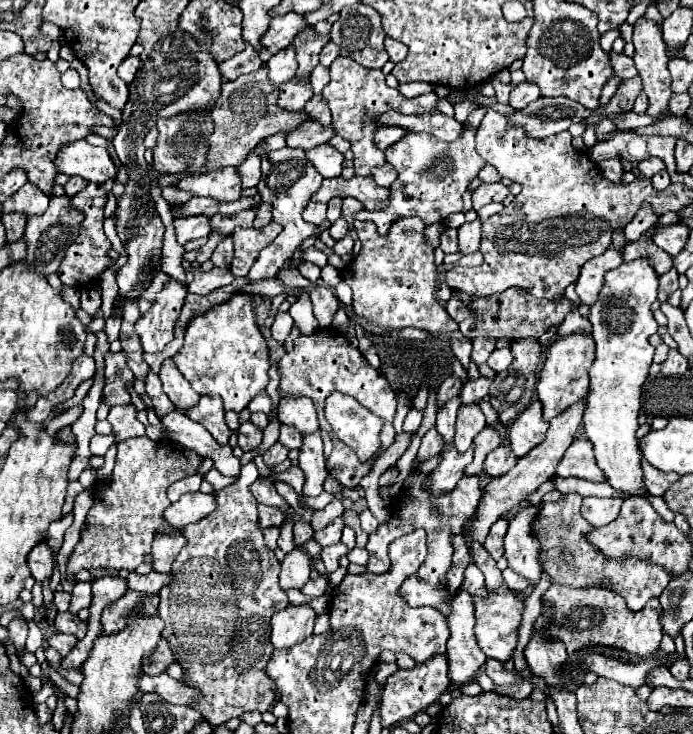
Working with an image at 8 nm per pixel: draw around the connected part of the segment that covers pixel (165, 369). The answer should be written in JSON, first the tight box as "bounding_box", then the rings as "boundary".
{"bounding_box":[160,358,198,410],"boundary":[[[166,358],[160,368],[160,380],[164,384],[164,392],[176,406],[176,410],[192,408],[198,402],[198,394],[190,388],[190,382],[178,372],[172,358]]]}

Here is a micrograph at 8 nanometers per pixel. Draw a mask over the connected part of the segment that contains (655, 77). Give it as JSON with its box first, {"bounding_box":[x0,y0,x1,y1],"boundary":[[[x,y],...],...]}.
{"bounding_box":[634,16,672,118],"boundary":[[[646,16],[638,18],[636,24],[634,24],[634,46],[636,46],[634,66],[636,66],[636,70],[638,70],[638,74],[642,78],[642,86],[644,86],[642,92],[650,100],[650,106],[648,106],[646,114],[650,114],[654,118],[660,118],[664,112],[668,112],[668,98],[672,94],[672,90],[670,90],[670,72],[668,72],[670,58],[666,54],[666,44],[662,40],[660,26],[654,20],[646,18]]]}

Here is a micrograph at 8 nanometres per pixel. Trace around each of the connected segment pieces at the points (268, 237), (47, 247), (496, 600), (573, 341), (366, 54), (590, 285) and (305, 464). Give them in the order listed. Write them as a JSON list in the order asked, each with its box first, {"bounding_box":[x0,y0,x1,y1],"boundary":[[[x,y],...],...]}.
[{"bounding_box":[230,222,282,276],"boundary":[[[270,222],[263,228],[236,228],[232,232],[232,240],[234,240],[234,260],[230,264],[232,274],[247,276],[250,266],[254,264],[260,251],[280,232],[282,232],[282,226],[276,222]]]},{"bounding_box":[24,194,84,276],"boundary":[[[66,194],[50,198],[50,206],[44,214],[28,216],[28,224],[26,224],[26,232],[24,232],[24,238],[28,244],[26,264],[44,276],[58,272],[58,266],[66,254],[66,248],[70,248],[70,244],[76,240],[76,236],[80,232],[82,220],[84,220],[84,214],[70,206],[70,198]]]},{"bounding_box":[472,544,524,662],"boundary":[[[472,544],[472,558],[474,564],[482,570],[482,574],[486,576],[486,588],[488,588],[488,596],[474,598],[474,606],[476,606],[476,640],[482,648],[482,652],[488,658],[494,658],[498,662],[508,662],[512,658],[512,652],[518,644],[518,628],[520,628],[520,620],[522,620],[522,610],[524,610],[524,602],[520,602],[514,592],[510,592],[502,580],[502,572],[496,568],[494,558],[480,546],[480,544]]]},{"bounding_box":[536,334,596,422],"boundary":[[[590,334],[562,336],[562,338],[554,340],[546,350],[548,350],[546,362],[540,372],[536,392],[538,392],[538,400],[542,402],[542,408],[544,408],[544,420],[548,422],[554,416],[558,416],[558,412],[566,410],[566,406],[572,406],[574,402],[578,402],[582,396],[588,394],[588,388],[590,388],[588,368],[594,364],[596,356],[594,356],[594,340]]]},{"bounding_box":[330,4,388,68],"boundary":[[[352,4],[342,8],[340,18],[332,24],[330,30],[330,40],[340,48],[340,56],[350,56],[356,64],[364,68],[382,68],[388,62],[388,52],[382,46],[384,38],[386,34],[382,32],[378,12],[374,12],[374,8],[364,4]]]},{"bounding_box":[576,232,622,306],"boundary":[[[622,232],[614,236],[614,244],[602,256],[596,256],[582,266],[580,276],[576,280],[576,294],[580,296],[582,304],[592,306],[598,300],[604,274],[612,268],[618,268],[620,264],[622,264]]]},{"bounding_box":[298,430,328,496],"boundary":[[[316,430],[312,434],[306,434],[302,438],[298,466],[302,468],[302,472],[306,476],[306,484],[304,484],[306,496],[318,496],[322,492],[322,482],[328,476],[326,466],[324,466],[322,450],[324,450],[324,442],[322,442],[320,430]]]}]

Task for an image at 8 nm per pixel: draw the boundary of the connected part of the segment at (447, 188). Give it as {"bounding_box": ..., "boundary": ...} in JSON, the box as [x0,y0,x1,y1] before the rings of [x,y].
{"bounding_box":[354,124,486,236],"boundary":[[[466,124],[460,138],[454,142],[442,142],[430,134],[418,134],[418,132],[408,132],[406,136],[402,136],[384,152],[386,162],[390,162],[398,172],[398,178],[390,184],[388,204],[372,212],[362,208],[360,212],[354,214],[354,220],[374,222],[378,234],[386,236],[390,226],[400,218],[418,216],[426,226],[430,226],[446,220],[454,212],[460,212],[462,196],[468,184],[486,166],[486,160],[476,152],[474,136],[476,128]]]}

